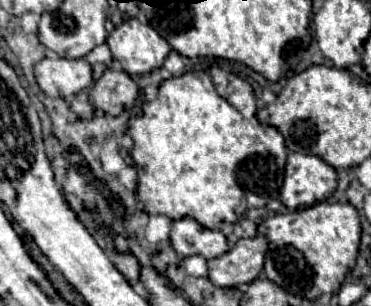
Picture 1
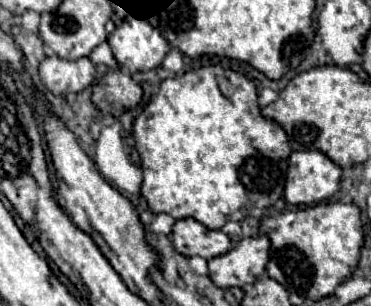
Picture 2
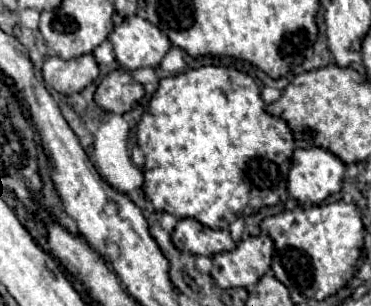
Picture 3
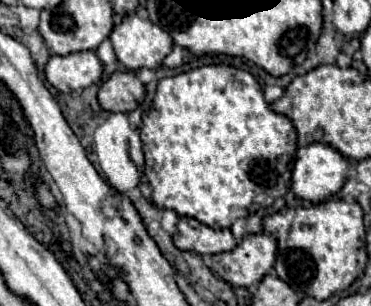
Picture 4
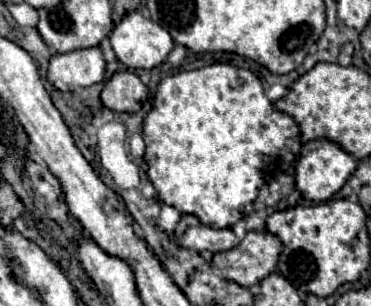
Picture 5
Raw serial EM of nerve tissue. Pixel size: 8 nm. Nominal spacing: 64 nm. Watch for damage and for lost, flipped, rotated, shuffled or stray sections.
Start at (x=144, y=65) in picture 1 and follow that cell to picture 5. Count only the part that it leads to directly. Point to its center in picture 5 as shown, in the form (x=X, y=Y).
(x=139, y=43)

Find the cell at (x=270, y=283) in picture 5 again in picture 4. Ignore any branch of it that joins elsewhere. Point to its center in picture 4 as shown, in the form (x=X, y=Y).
(x=275, y=301)

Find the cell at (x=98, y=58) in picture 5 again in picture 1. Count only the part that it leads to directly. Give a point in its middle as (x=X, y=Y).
(x=57, y=77)

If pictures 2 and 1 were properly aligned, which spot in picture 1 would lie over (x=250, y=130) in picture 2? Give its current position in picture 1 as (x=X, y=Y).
(x=250, y=130)

